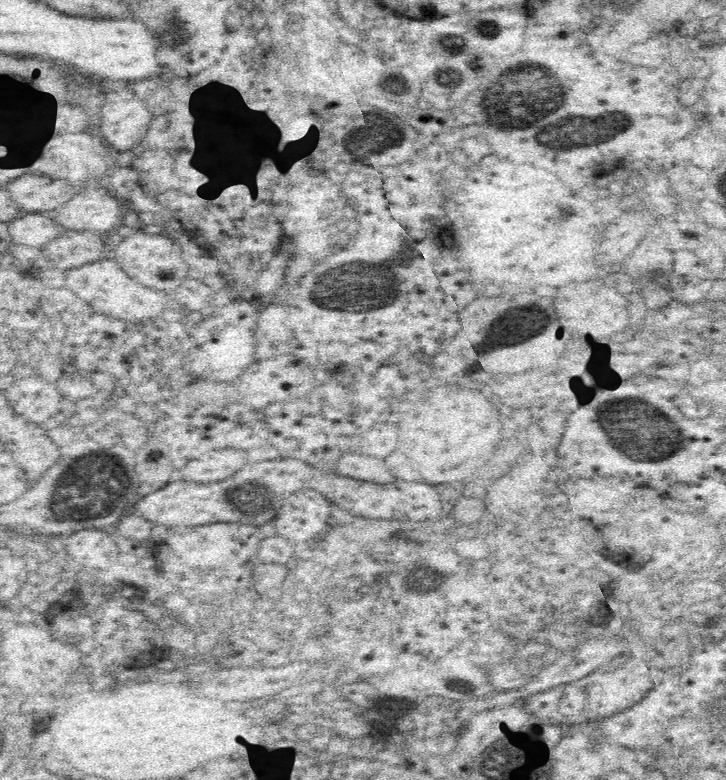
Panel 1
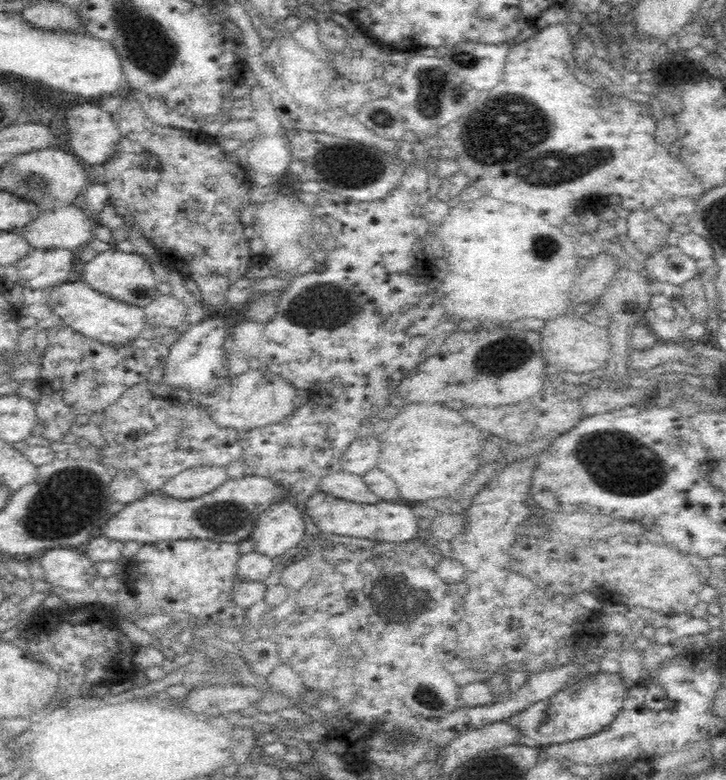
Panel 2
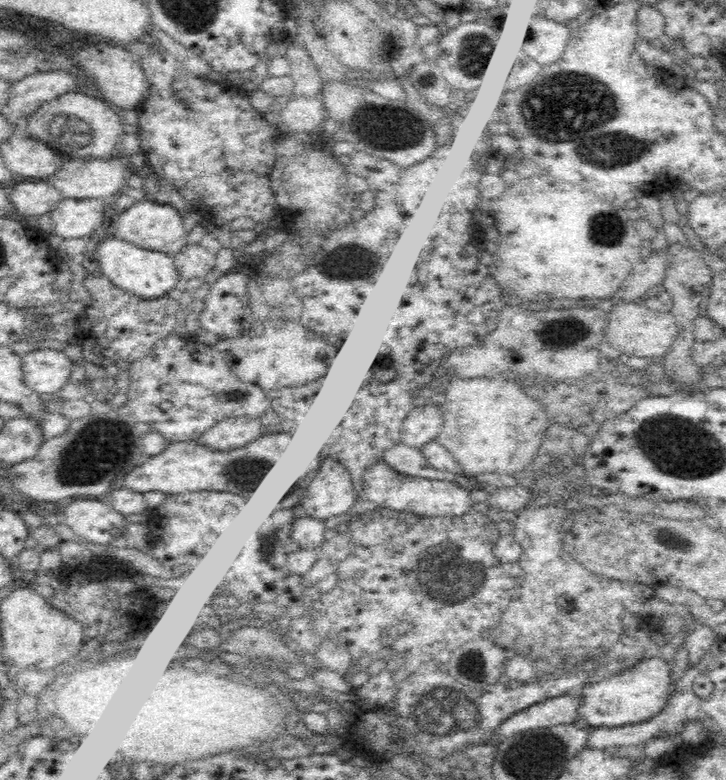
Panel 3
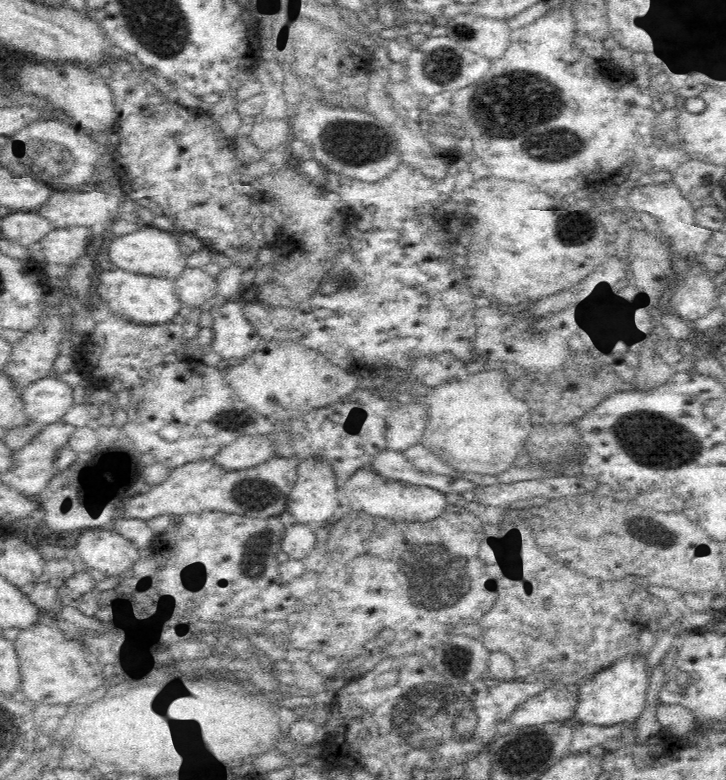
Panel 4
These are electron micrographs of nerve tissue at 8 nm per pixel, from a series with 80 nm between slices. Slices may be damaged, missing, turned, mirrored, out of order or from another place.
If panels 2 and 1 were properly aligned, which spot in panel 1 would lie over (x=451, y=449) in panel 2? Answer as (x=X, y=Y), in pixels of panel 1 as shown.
(x=477, y=431)

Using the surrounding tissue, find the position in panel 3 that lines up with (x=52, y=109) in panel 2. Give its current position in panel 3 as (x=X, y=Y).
(x=86, y=55)

